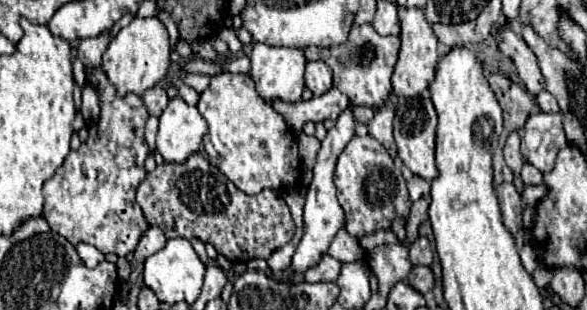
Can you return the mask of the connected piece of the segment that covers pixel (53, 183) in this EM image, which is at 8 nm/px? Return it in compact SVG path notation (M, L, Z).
M100 66L86 68L86 80L88 84L96 90L98 100L100 100L100 118L94 126L88 128L88 138L82 142L78 150L72 150L68 158L64 160L62 168L44 184L44 220L50 224L54 232L70 240L70 244L78 246L80 242L92 244L98 248L102 254L116 254L116 256L126 256L136 250L140 238L148 230L148 224L144 220L142 208L136 202L136 188L144 180L146 170L144 162L146 158L154 152L146 138L144 138L144 124L148 120L148 110L138 94L126 94L118 96L114 84L106 80L106 74L102 72Z

